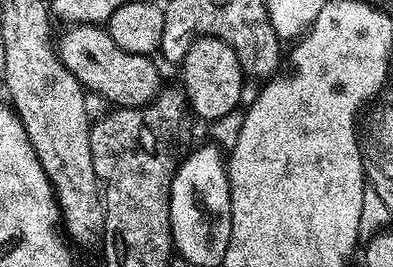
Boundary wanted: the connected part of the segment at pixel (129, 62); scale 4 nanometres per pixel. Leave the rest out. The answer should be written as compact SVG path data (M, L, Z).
M81 24L66 30L57 44L59 56L88 93L100 92L115 108L144 108L159 95L159 68L151 56L121 50L103 26Z

